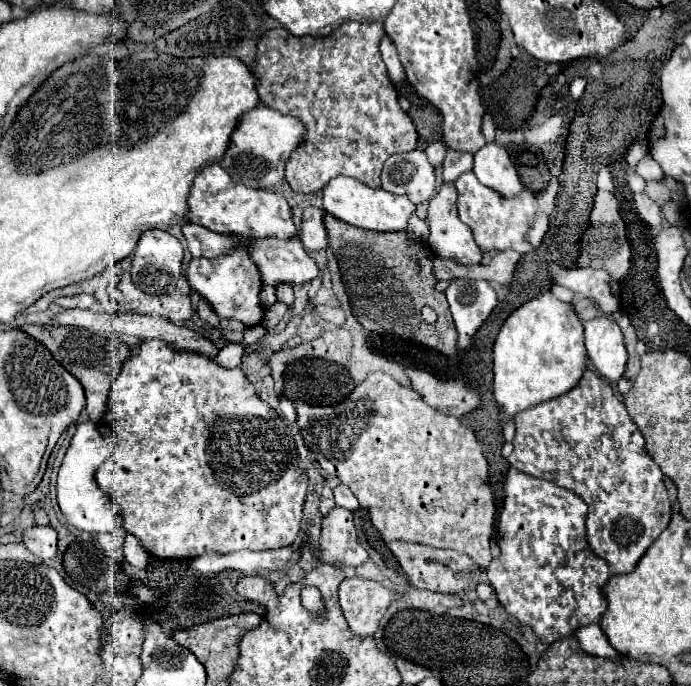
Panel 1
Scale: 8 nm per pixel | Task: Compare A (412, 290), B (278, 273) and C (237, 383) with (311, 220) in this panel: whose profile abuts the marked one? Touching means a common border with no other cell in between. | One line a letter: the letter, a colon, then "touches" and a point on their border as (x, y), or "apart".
A: touches (325, 228)
B: touches (301, 242)
C: apart

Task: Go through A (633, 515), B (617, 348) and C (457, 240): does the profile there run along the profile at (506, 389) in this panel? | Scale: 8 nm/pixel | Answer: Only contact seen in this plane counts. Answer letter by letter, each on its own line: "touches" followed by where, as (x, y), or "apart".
A: touches (552, 397)
B: touches (584, 344)
C: apart

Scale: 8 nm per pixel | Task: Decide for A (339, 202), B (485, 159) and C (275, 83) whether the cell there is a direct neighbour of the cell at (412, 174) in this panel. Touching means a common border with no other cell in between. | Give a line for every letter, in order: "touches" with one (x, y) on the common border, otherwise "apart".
A: touches (399, 194)
B: apart
C: touches (388, 157)

